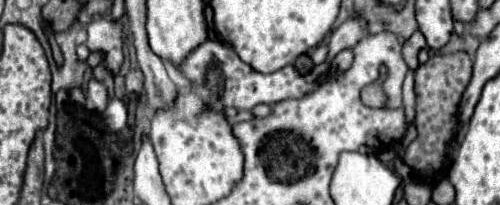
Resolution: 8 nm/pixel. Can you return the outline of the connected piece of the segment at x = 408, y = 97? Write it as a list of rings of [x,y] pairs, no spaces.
[[[409,70],[406,74],[404,84],[404,110],[406,110],[406,116],[408,116],[408,124],[414,120],[414,71]]]

